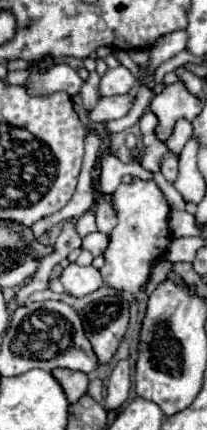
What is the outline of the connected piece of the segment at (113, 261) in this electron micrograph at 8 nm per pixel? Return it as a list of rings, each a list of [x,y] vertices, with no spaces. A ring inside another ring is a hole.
[[[134,179],[134,183],[124,185],[114,191],[112,207],[116,211],[118,223],[110,233],[108,247],[104,251],[104,267],[100,269],[106,285],[122,293],[136,293],[146,283],[154,259],[158,259],[170,245],[168,231],[168,203],[154,181]]]

